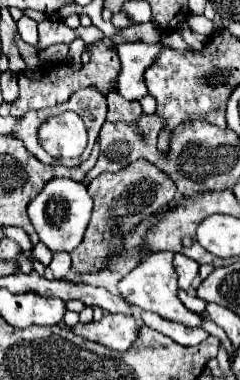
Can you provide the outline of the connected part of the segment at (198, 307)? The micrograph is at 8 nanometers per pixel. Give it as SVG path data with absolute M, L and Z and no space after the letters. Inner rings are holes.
M179 289L179 299L183 301L183 305L187 307L187 309L191 309L193 313L203 313L205 311L205 301L201 301L199 297L195 297L195 295L189 295L187 291L183 291L183 289Z

